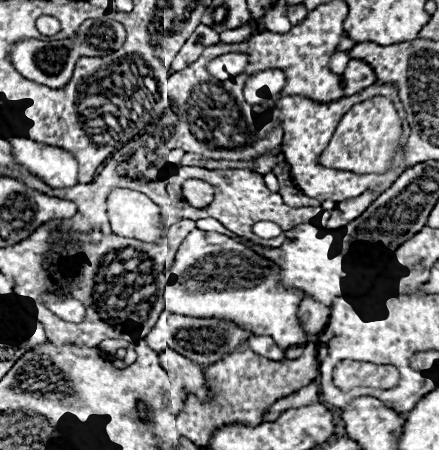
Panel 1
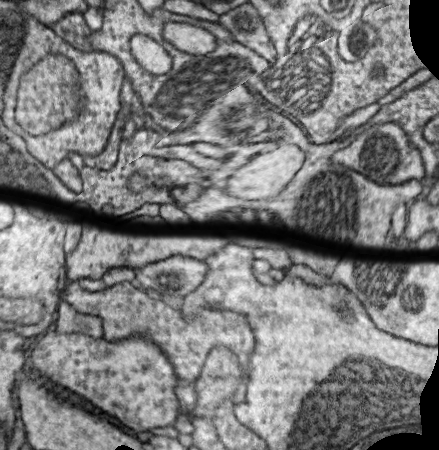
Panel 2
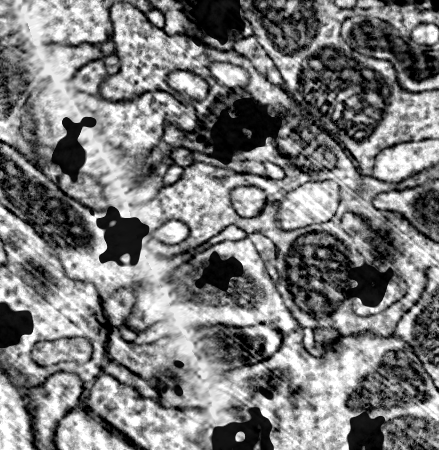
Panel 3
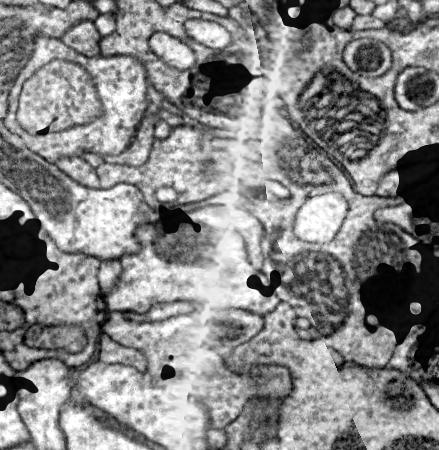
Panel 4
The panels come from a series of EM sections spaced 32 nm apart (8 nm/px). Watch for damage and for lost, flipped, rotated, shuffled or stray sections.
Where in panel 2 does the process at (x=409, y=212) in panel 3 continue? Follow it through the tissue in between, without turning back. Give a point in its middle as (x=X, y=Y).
(x=383, y=151)

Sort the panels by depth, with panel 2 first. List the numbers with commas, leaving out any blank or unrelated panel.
2, 4, 1, 3

